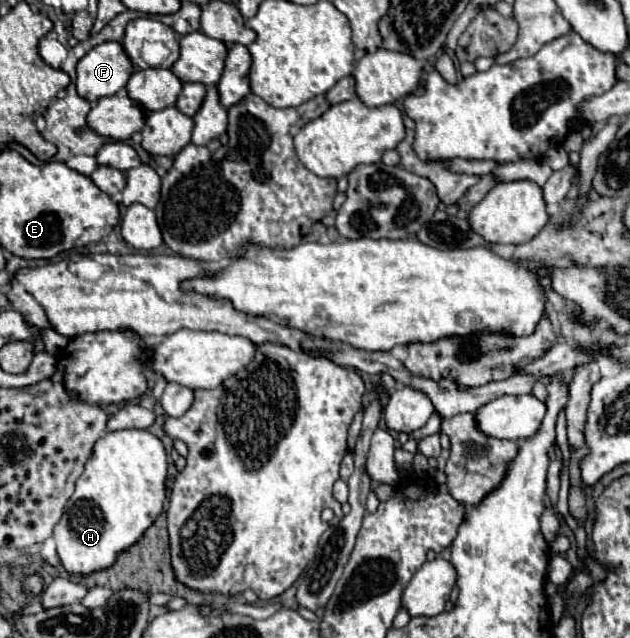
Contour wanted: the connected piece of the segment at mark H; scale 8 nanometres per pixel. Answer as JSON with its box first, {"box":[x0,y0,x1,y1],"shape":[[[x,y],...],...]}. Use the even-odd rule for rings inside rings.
{"box":[53,429,167,575],"shape":[[[139,429],[105,433],[95,443],[85,471],[77,479],[75,493],[53,531],[57,553],[65,569],[73,575],[83,575],[113,565],[115,557],[133,545],[161,513],[165,503],[165,479],[167,453],[153,433]]]}

